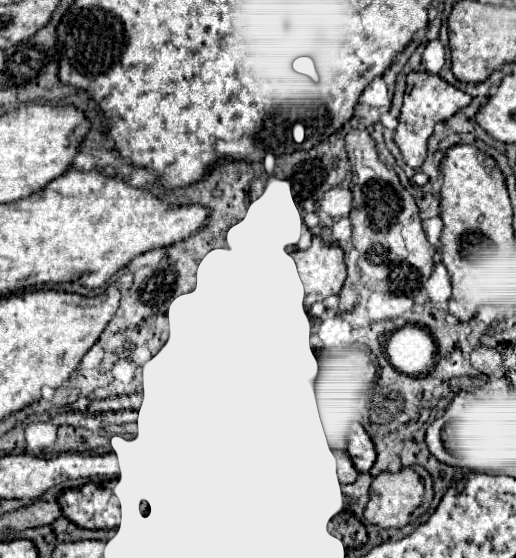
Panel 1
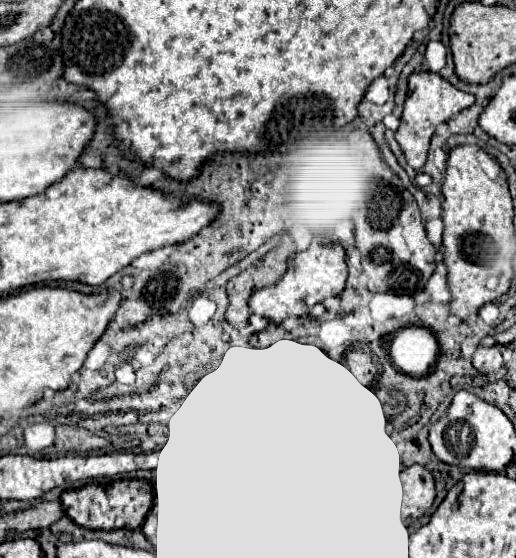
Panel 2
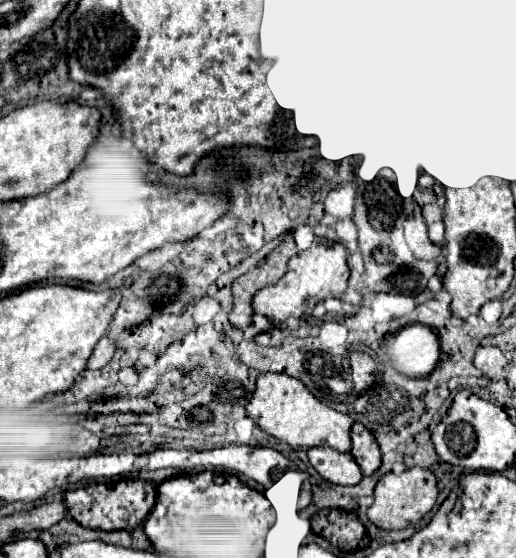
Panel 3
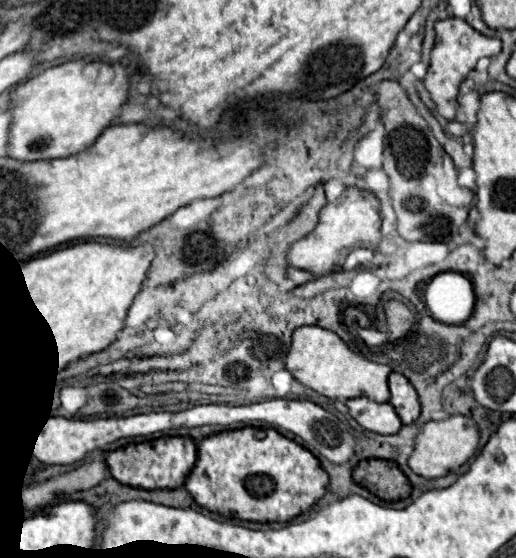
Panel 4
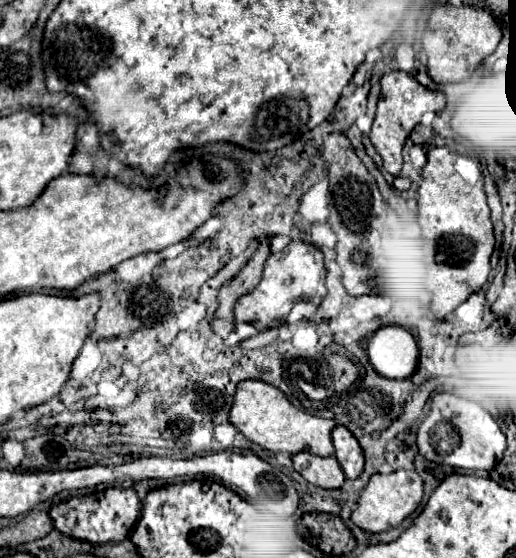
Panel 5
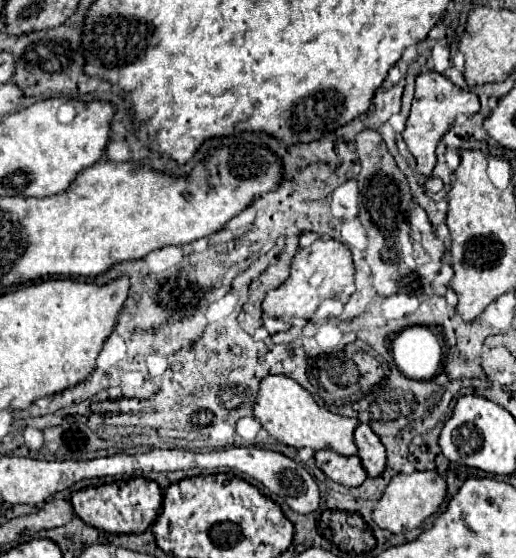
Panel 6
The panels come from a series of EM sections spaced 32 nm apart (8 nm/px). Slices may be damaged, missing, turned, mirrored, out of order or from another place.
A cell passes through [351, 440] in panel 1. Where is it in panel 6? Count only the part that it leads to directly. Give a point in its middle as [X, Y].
[371, 451]

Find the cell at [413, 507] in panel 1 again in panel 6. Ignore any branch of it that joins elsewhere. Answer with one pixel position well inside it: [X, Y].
[408, 502]

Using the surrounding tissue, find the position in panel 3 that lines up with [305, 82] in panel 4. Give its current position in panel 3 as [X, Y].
[280, 130]

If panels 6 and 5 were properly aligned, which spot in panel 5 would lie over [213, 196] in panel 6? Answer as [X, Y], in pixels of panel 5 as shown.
[184, 203]

